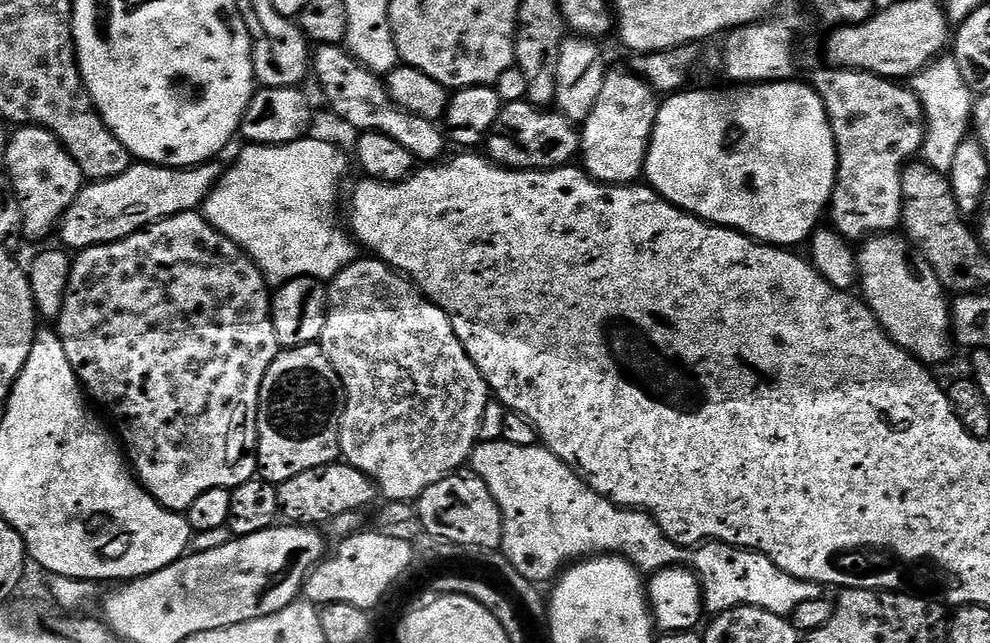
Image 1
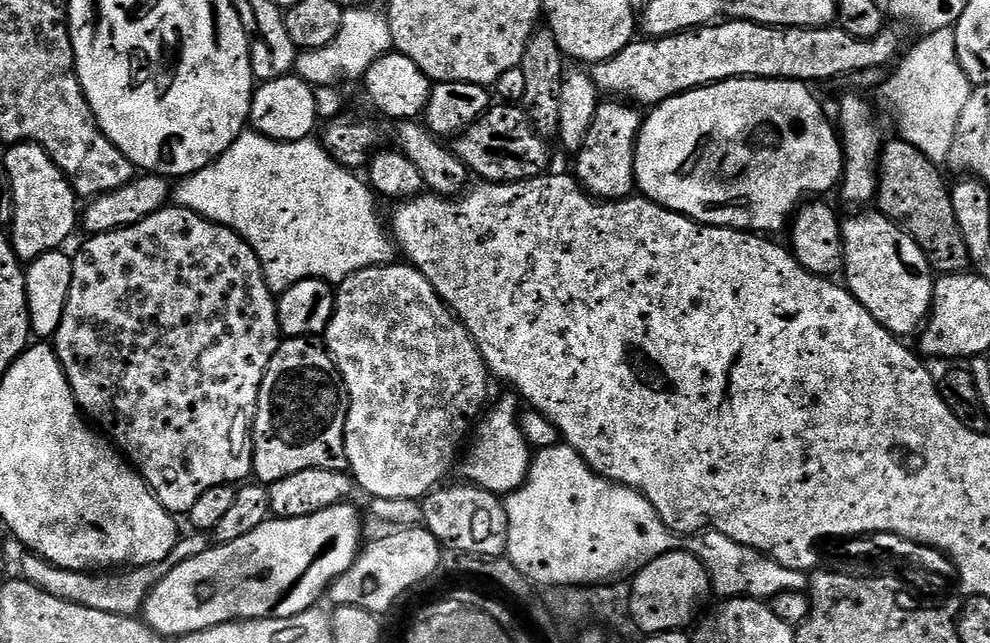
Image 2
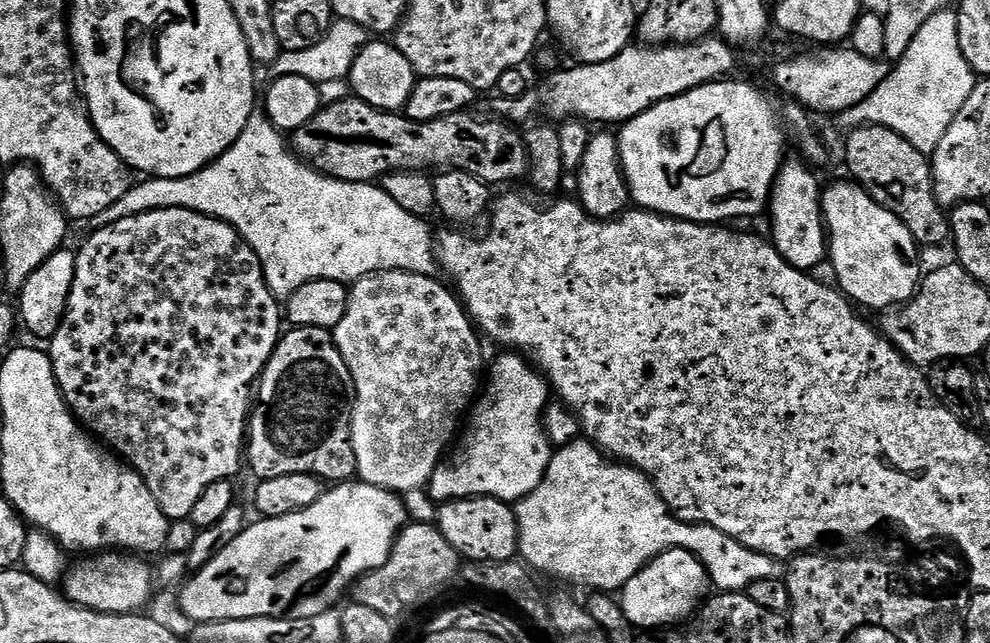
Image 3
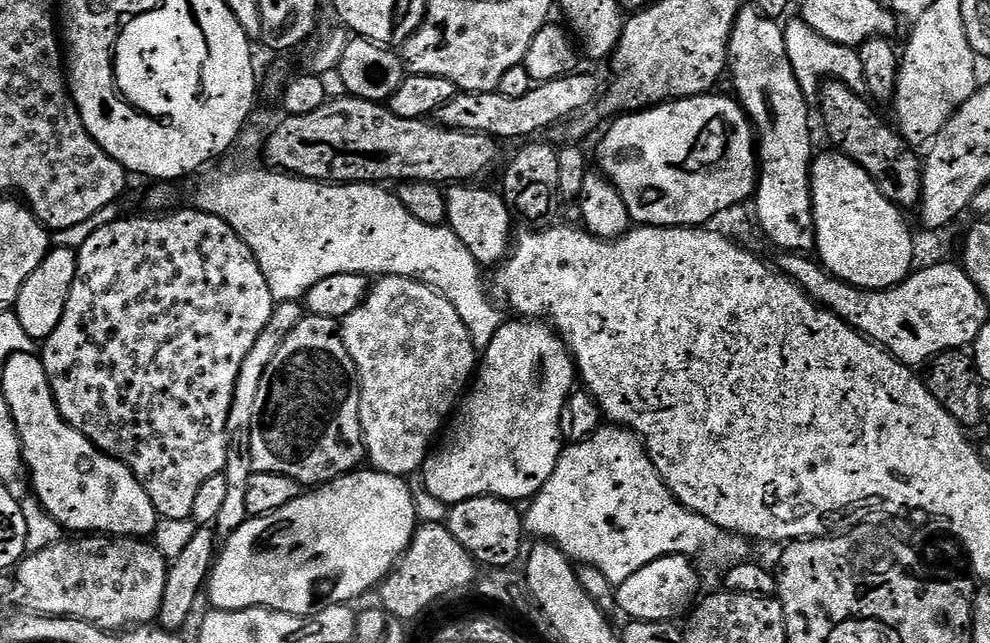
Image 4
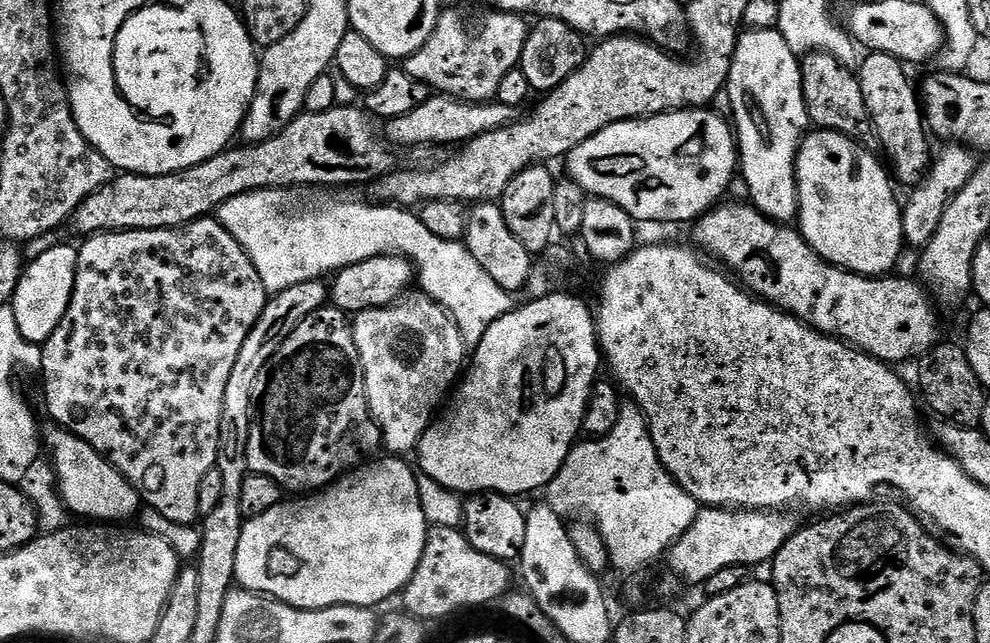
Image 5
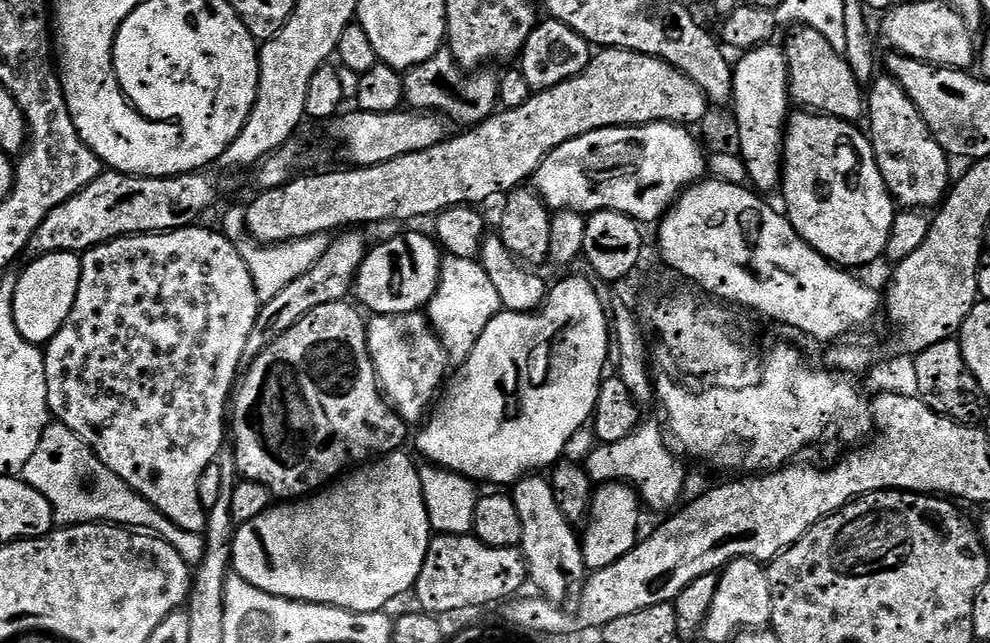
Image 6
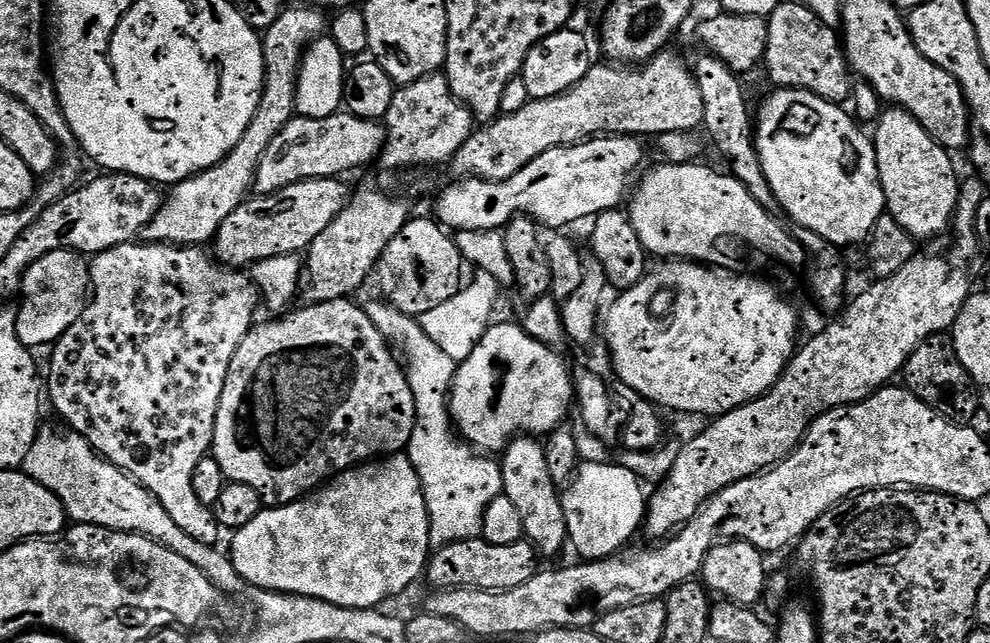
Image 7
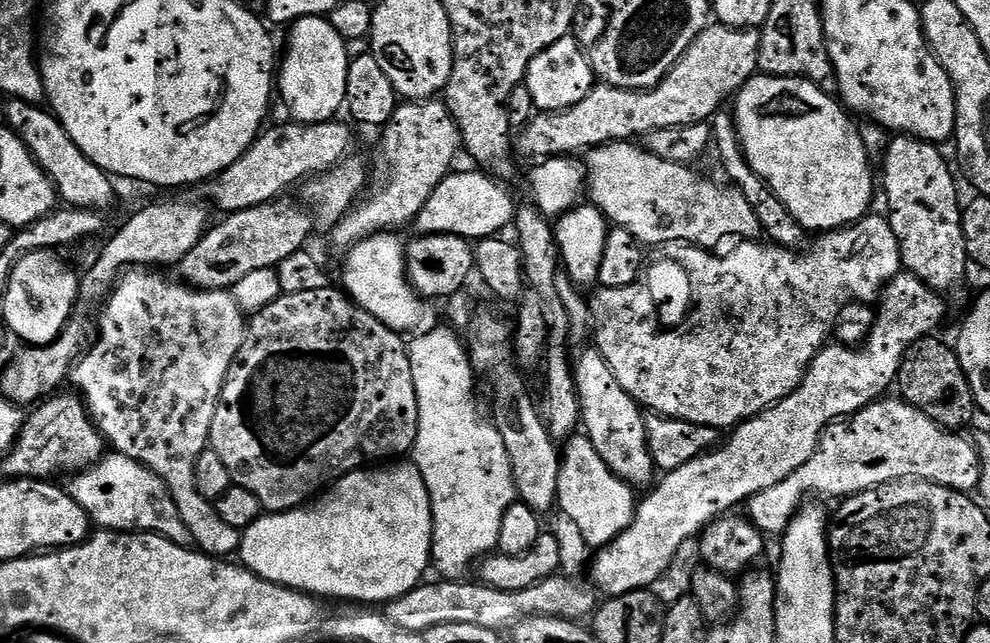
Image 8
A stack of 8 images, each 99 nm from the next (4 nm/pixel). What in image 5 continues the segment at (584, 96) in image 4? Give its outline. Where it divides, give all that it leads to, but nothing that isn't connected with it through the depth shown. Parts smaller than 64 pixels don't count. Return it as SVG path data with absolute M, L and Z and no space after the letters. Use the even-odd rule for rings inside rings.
M434 94L430 98L428 101L425 99L417 103L416 108L410 114L387 121L386 140L389 145L397 149L420 148L423 144L463 146L482 134L490 134L499 128L507 128L518 116L517 109L499 102L472 104L468 100L458 99L457 96L443 94Z

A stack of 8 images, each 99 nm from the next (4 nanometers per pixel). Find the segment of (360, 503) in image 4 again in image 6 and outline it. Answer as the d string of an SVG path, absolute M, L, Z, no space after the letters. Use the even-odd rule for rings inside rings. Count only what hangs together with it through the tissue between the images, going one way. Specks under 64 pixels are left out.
M407 451L391 452L389 456L381 456L371 462L349 471L343 478L337 479L331 486L295 502L284 502L279 506L273 506L267 512L262 513L254 522L246 522L236 529L236 537L232 540L232 568L235 575L246 578L258 590L266 590L275 596L285 596L287 600L305 600L308 604L329 604L335 608L348 608L352 612L378 612L387 609L388 603L395 596L403 592L411 593L416 586L418 574L422 574L422 562L426 562L428 542L434 533L431 524L428 523L428 511L422 494L422 482L420 481L420 468L410 457Z

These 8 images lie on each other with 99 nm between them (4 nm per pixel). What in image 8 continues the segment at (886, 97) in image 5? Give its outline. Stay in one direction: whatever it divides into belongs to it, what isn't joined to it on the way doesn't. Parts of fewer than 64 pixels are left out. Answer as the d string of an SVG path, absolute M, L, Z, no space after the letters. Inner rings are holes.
M900 134L889 139L882 166L888 199L886 219L898 238L901 265L934 291L949 294L967 278L970 261L962 230L962 199L940 151L926 140Z

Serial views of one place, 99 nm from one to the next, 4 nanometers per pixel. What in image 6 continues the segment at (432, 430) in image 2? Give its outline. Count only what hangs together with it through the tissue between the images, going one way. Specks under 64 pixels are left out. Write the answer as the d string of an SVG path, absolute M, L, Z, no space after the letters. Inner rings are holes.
M423 311L393 316L373 315L367 325L368 349L376 376L380 379L380 391L405 424L419 425L441 395L450 372L448 355L431 319Z

